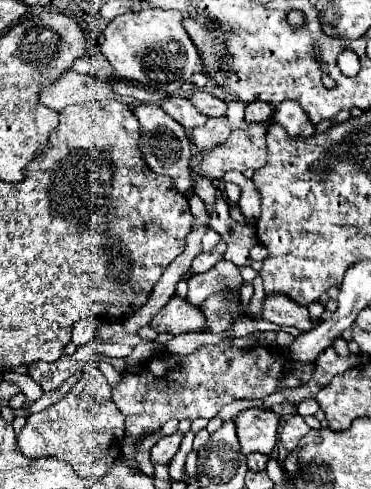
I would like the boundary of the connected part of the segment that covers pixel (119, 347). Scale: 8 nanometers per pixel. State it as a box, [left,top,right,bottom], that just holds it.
[99,344,133,358]

